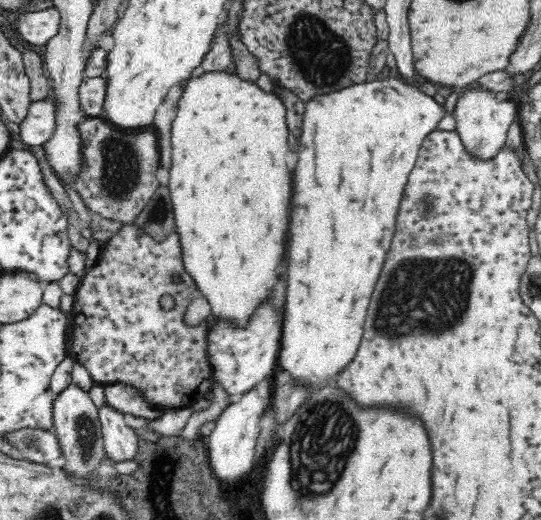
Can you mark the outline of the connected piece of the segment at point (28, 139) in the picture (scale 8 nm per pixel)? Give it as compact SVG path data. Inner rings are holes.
M54 89L41 100L31 103L28 117L19 125L20 139L29 145L44 146L56 133L56 115L58 115L58 98Z

